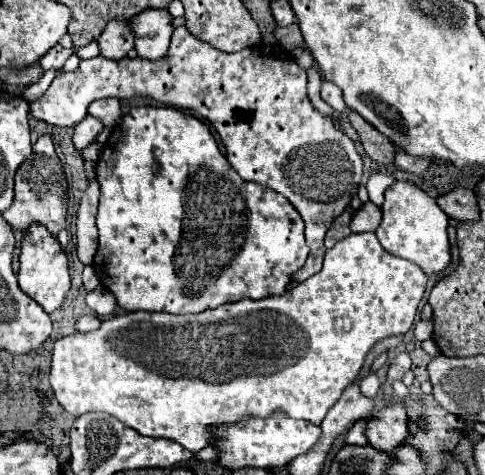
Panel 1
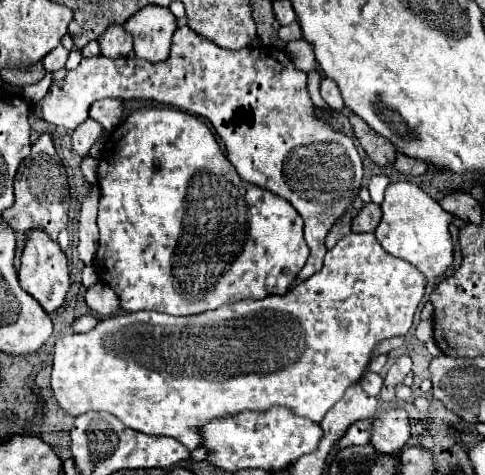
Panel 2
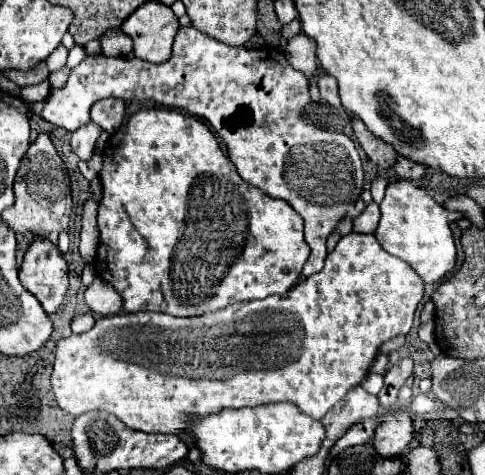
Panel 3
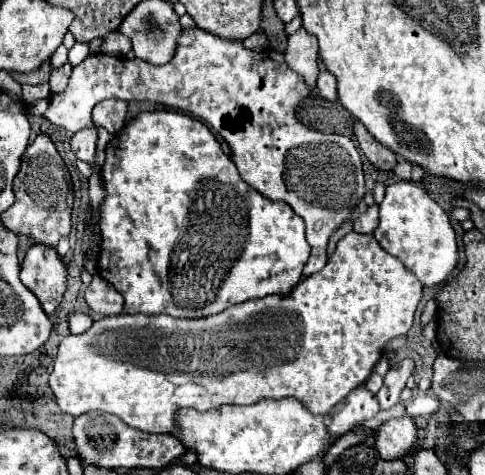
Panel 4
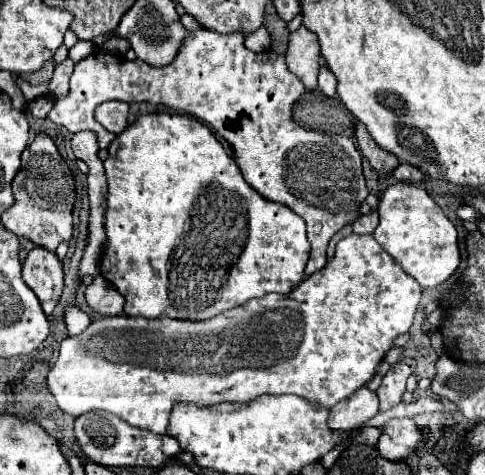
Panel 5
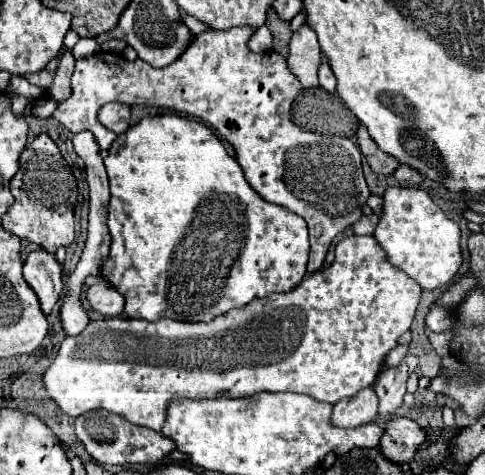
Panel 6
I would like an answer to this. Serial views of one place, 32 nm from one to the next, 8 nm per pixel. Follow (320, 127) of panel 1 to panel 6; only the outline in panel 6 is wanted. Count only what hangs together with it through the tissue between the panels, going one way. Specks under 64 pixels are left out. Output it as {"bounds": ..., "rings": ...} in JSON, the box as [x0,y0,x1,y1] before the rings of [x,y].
{"bounds":[52,26,370,272],"rings":[[[238,26],[238,28],[230,28],[230,30],[212,30],[212,28],[210,28],[210,30],[202,32],[202,34],[196,34],[196,36],[194,36],[194,42],[188,46],[188,50],[186,50],[174,64],[170,64],[170,66],[166,66],[166,68],[152,68],[152,66],[146,64],[144,60],[128,62],[128,60],[122,58],[122,54],[118,54],[118,52],[104,52],[104,50],[100,50],[100,52],[96,52],[96,54],[92,54],[92,56],[82,58],[82,60],[76,62],[76,70],[74,70],[74,74],[72,74],[72,96],[70,96],[64,104],[58,104],[58,110],[52,114],[52,118],[56,118],[60,124],[64,124],[64,126],[66,126],[70,132],[74,132],[74,134],[76,134],[76,132],[82,132],[82,130],[92,132],[94,138],[96,138],[96,142],[98,142],[98,146],[104,148],[104,150],[108,150],[108,148],[112,146],[112,142],[114,142],[116,136],[114,136],[108,128],[104,128],[104,124],[98,120],[98,112],[100,112],[100,108],[102,108],[104,104],[110,104],[110,102],[120,102],[120,104],[128,104],[128,106],[134,106],[134,104],[160,106],[160,108],[174,110],[174,112],[178,112],[178,114],[182,114],[182,116],[202,120],[206,126],[210,124],[224,140],[228,140],[228,142],[234,146],[234,150],[236,150],[236,160],[238,160],[238,164],[242,166],[248,184],[250,184],[264,200],[268,200],[268,202],[272,202],[272,204],[278,204],[278,206],[282,206],[282,208],[286,208],[286,210],[290,210],[290,212],[294,212],[294,214],[298,214],[298,216],[302,216],[302,218],[306,220],[308,230],[310,230],[310,260],[308,260],[308,272],[316,272],[316,270],[322,268],[324,258],[326,258],[326,254],[328,254],[328,248],[330,248],[334,236],[338,236],[340,232],[344,232],[344,228],[356,224],[356,222],[362,218],[362,208],[366,206],[366,200],[368,200],[368,196],[370,196],[370,190],[368,190],[366,180],[364,180],[364,174],[362,174],[362,152],[358,150],[358,146],[356,146],[350,138],[312,134],[312,132],[302,130],[300,126],[296,126],[296,124],[290,120],[290,106],[292,106],[294,98],[298,96],[302,84],[296,80],[296,76],[290,72],[286,60],[277,52],[268,51],[260,54],[252,52],[252,50],[248,48],[248,40],[250,40],[252,34],[254,34],[254,28],[250,28],[250,26]]]}

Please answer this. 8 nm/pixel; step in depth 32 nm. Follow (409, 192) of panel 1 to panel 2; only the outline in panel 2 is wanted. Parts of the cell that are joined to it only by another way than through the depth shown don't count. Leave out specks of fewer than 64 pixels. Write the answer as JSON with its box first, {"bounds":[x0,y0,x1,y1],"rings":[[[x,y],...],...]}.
{"bounds":[374,180,454,280],"rings":[[[400,180],[386,188],[382,220],[374,234],[388,254],[394,254],[416,266],[426,280],[436,280],[454,264],[454,244],[448,230],[450,220],[452,216],[422,188],[408,180]]]}

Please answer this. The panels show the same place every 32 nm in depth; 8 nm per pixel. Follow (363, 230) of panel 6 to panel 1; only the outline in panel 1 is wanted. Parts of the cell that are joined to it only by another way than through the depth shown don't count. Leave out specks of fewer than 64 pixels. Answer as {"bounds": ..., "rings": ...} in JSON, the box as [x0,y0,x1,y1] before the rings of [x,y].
{"bounds":[352,202,382,232],"rings":[[[366,202],[352,218],[352,232],[374,232],[382,220],[382,210],[374,202]]]}

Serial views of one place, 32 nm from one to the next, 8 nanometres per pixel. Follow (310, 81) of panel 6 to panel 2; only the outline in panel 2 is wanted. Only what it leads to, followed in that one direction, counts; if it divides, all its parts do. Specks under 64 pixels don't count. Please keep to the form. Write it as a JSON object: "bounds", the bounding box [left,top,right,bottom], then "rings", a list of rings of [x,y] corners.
{"bounds":[288,38,316,72],"rings":[[[298,38],[298,40],[292,40],[288,42],[288,56],[292,60],[292,64],[302,70],[302,72],[310,72],[316,68],[316,58],[314,58],[314,52],[312,52],[312,44],[306,40],[306,38]]]}

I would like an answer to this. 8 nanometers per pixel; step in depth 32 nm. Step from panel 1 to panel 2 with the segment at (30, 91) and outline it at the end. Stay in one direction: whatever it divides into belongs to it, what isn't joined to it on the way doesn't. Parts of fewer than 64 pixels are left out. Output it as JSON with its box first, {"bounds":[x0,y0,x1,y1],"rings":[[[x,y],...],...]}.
{"bounds":[22,72,52,104],"rings":[[[48,72],[48,76],[44,76],[44,82],[38,82],[38,84],[34,84],[34,86],[22,88],[22,98],[24,98],[28,104],[36,104],[36,102],[40,102],[40,100],[48,94],[50,84],[52,84],[52,80],[50,80],[50,72]]]}

